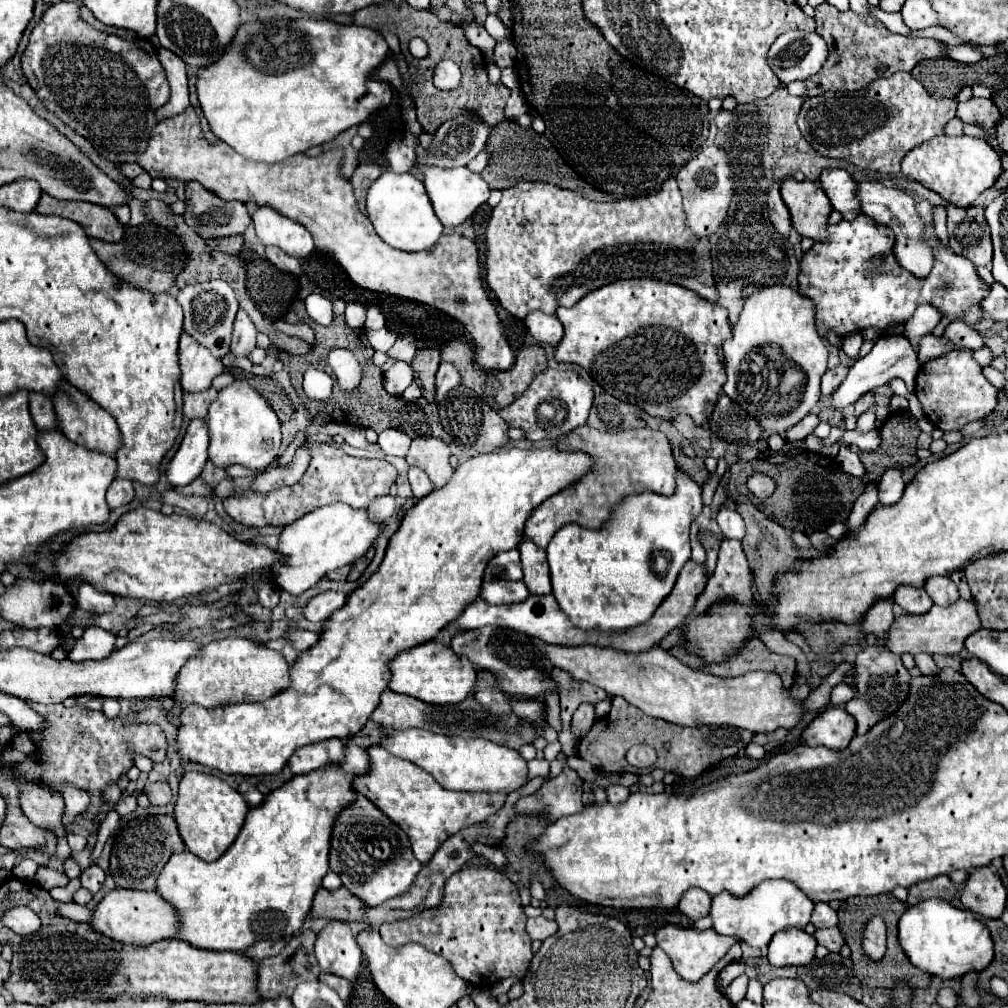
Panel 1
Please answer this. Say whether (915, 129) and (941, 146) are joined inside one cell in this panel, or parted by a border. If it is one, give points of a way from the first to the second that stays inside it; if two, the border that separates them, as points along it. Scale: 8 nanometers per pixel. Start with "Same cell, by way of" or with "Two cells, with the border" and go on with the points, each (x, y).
Two cells, with the border (901, 171), (902, 159), (908, 154), (908, 151), (919, 147), (922, 143), (931, 141), (937, 136), (945, 134)

